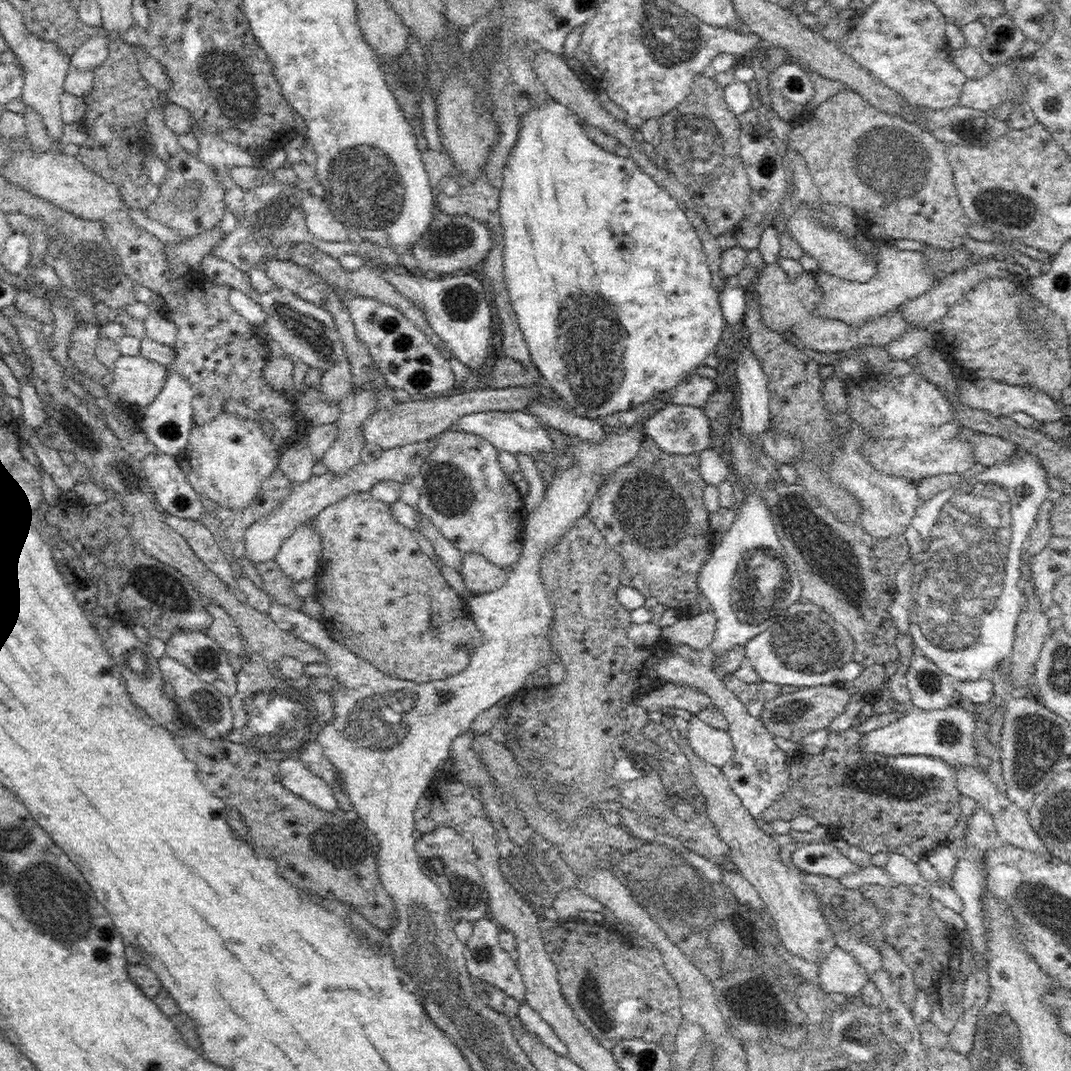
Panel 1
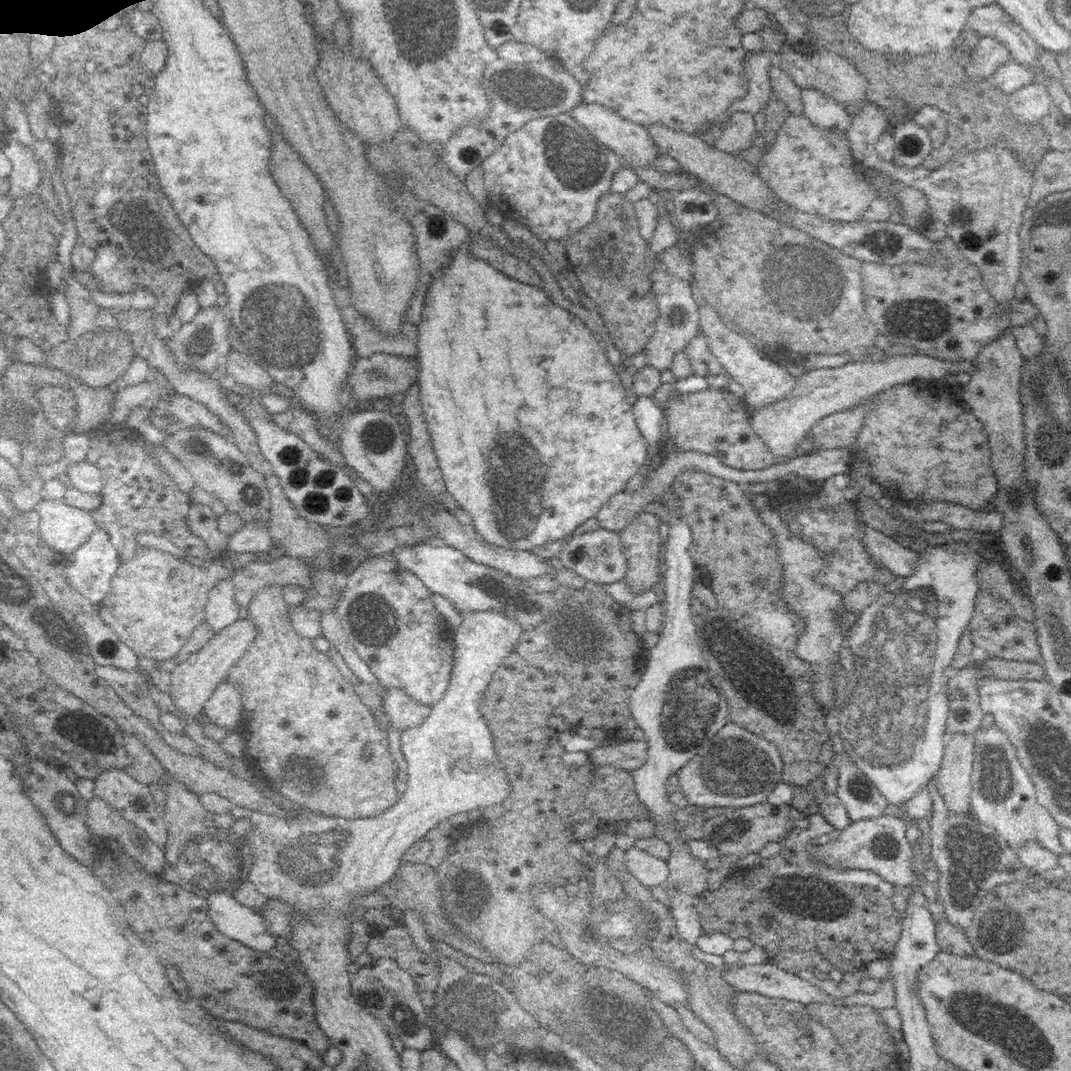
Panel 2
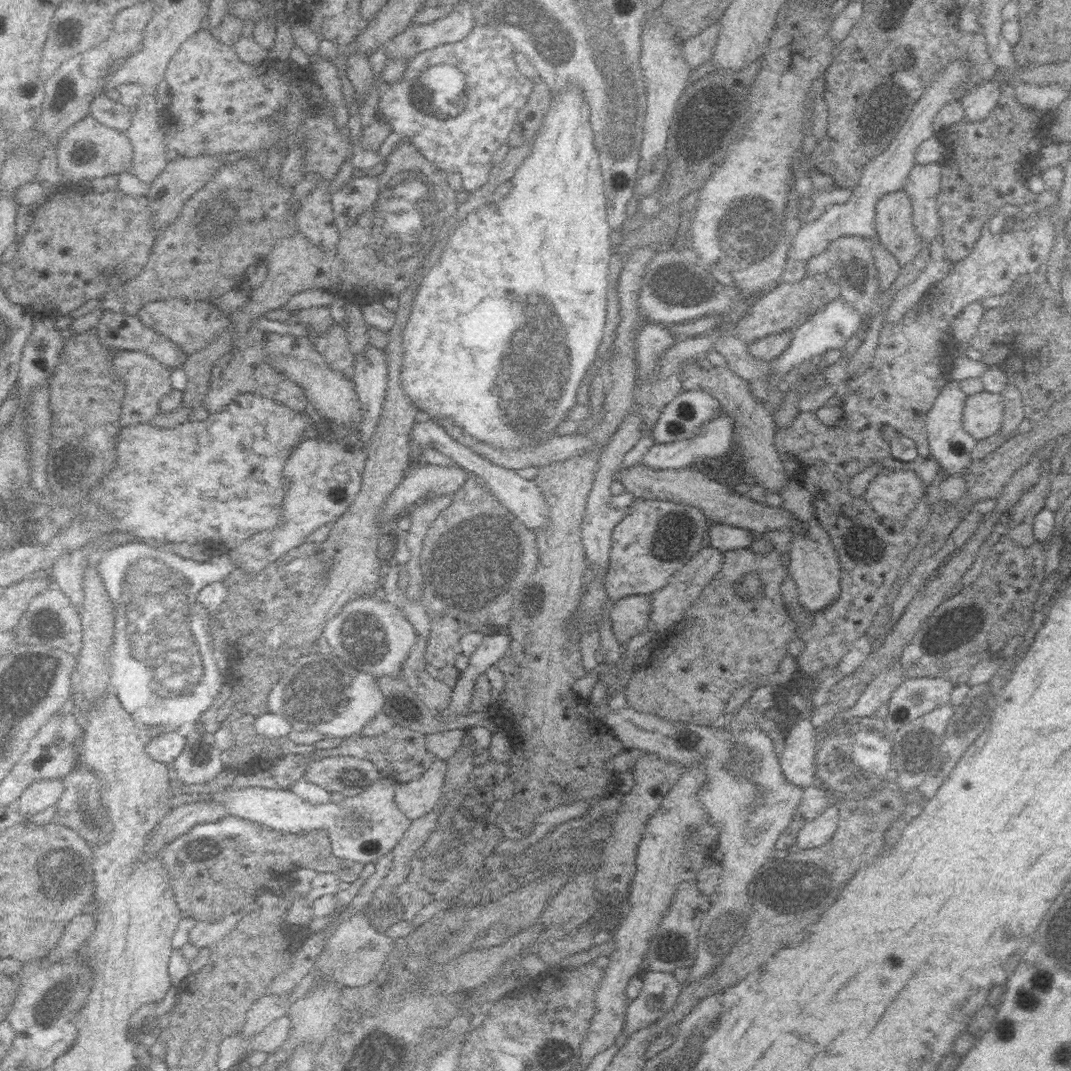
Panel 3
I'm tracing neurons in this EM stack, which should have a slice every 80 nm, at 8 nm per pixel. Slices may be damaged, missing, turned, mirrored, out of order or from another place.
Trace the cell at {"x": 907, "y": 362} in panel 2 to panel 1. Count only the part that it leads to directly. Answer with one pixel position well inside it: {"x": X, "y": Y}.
{"x": 902, "y": 276}

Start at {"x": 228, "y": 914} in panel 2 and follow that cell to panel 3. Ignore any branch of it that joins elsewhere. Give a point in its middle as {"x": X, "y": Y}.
{"x": 813, "y": 834}

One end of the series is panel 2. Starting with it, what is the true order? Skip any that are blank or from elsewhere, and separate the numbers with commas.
2, 1, 3

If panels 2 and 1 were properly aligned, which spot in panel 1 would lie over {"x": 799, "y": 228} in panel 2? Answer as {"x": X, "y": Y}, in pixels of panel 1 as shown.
{"x": 887, "y": 110}

